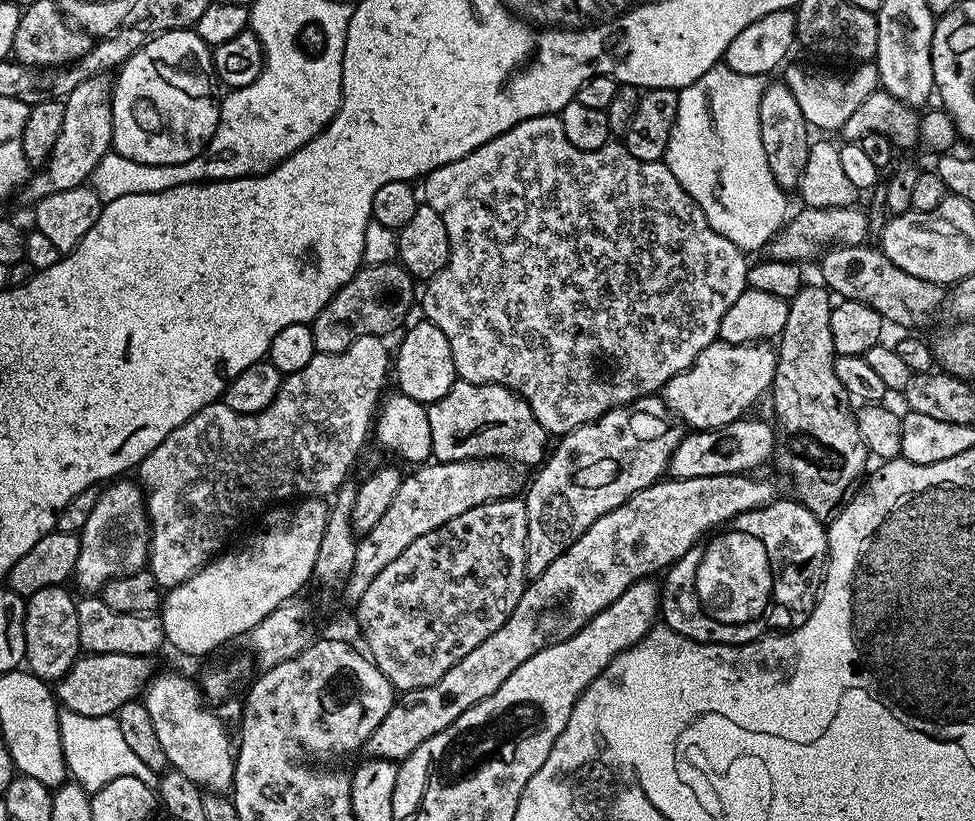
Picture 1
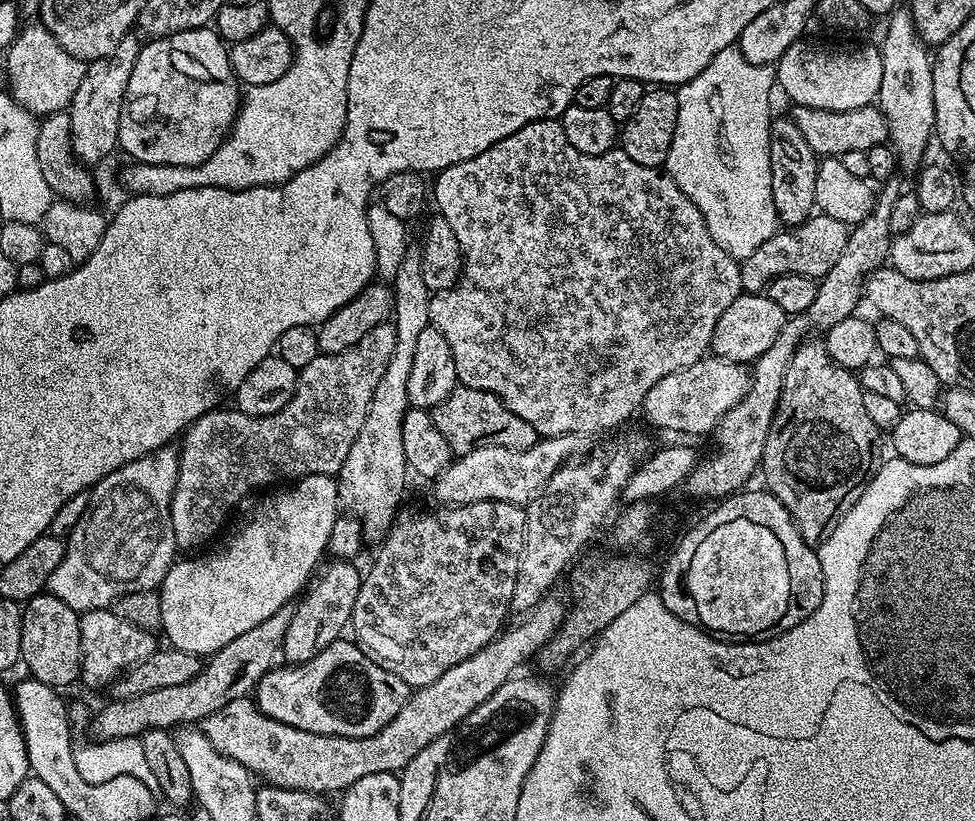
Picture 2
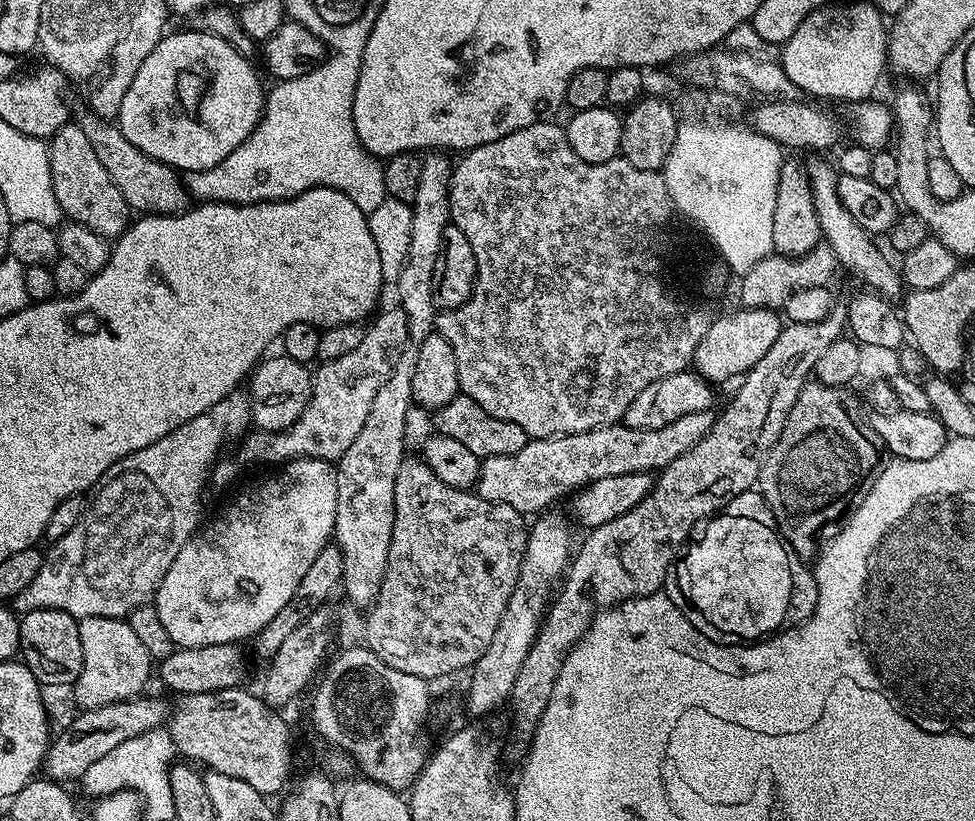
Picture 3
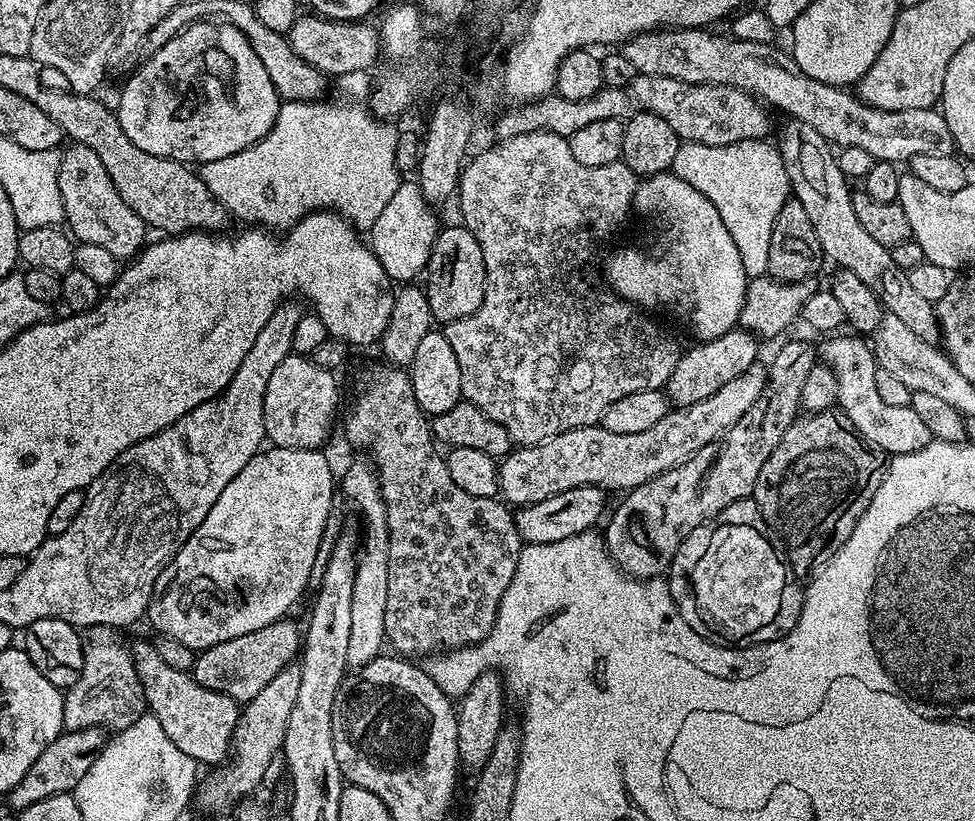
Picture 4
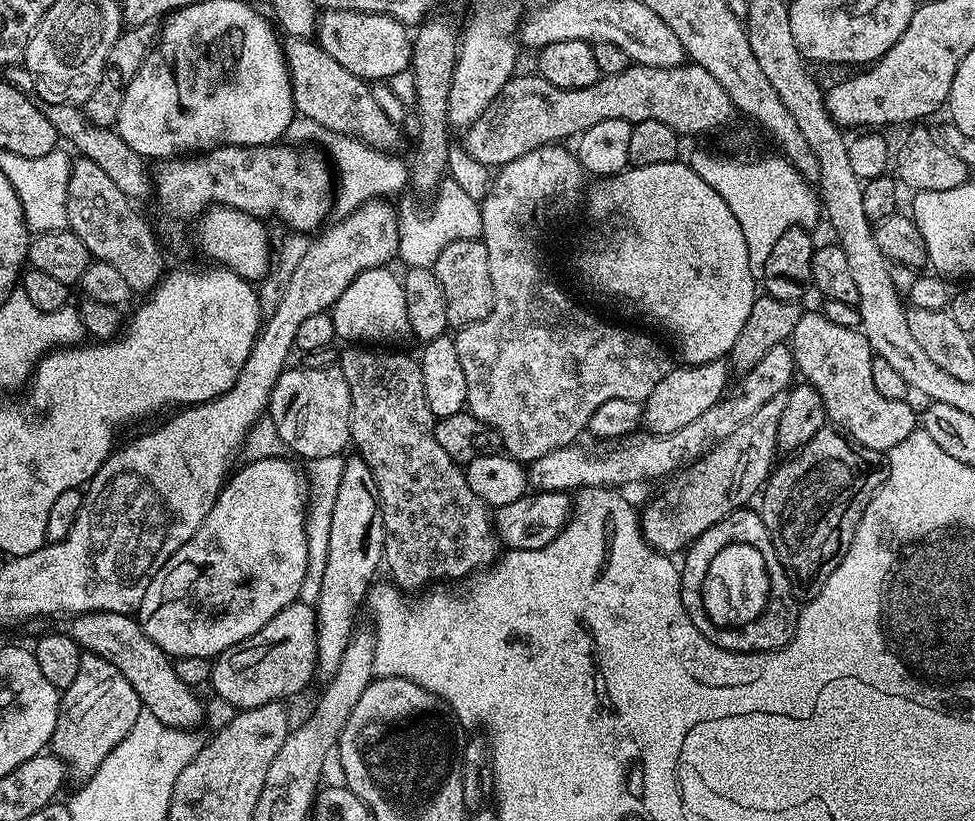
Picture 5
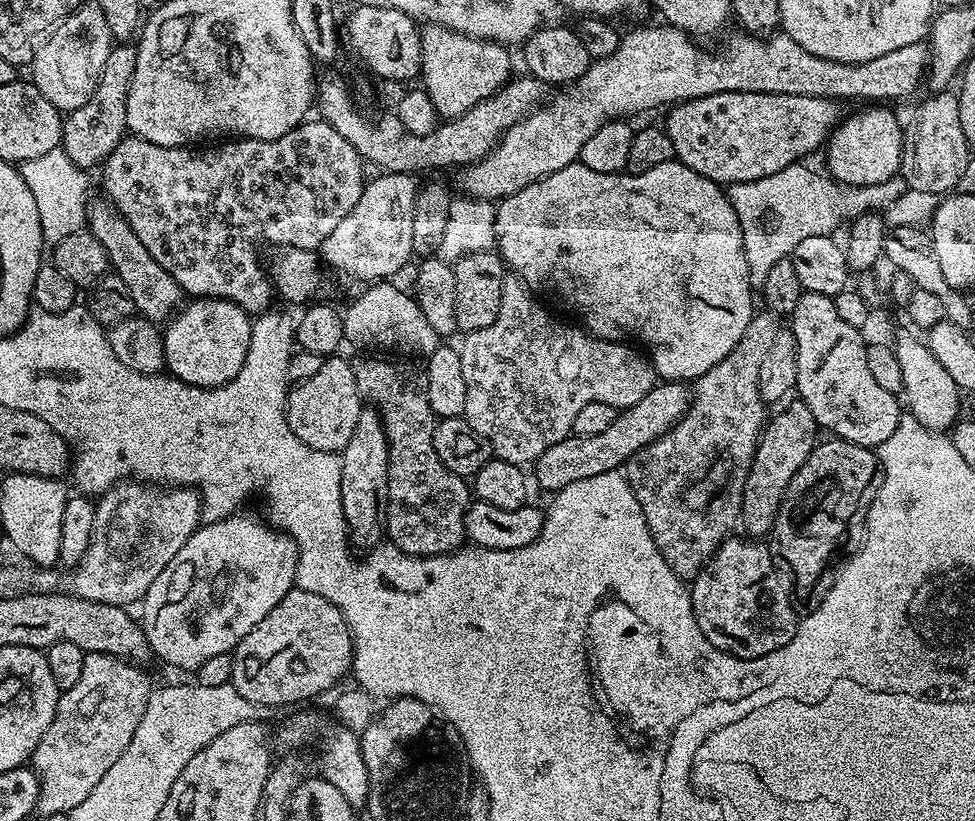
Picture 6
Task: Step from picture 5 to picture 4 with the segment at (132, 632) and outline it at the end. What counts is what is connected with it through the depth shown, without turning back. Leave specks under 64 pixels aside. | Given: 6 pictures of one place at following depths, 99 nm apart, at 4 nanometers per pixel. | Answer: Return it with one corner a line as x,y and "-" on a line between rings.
136,640
130,644
130,651
138,682
142,682
147,711
162,722
162,730
166,730
170,742
174,742
174,746
195,760
197,765
219,765
232,747
234,726
240,716
237,701
199,684
189,673
172,669
158,655
155,643

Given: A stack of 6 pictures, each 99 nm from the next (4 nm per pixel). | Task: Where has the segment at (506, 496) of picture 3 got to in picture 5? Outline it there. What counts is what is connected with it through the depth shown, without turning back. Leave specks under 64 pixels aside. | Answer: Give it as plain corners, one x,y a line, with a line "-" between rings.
787,343
775,344
752,368
743,373
744,381
740,389
731,396
725,395
706,414
694,418
694,422
687,423
680,430
670,434
632,434
627,438
613,443
605,452
595,452
592,448
583,448
583,443
573,442
564,448
559,448
548,454
542,454
537,460
531,461
526,468
526,484
529,489
538,492
566,492
571,493
572,488
583,490
586,488
619,489
619,484
636,484
639,480
656,480
659,476
671,477
700,459
708,449
719,444
742,422
746,422
770,398
785,395
793,383
795,361
792,359
792,350

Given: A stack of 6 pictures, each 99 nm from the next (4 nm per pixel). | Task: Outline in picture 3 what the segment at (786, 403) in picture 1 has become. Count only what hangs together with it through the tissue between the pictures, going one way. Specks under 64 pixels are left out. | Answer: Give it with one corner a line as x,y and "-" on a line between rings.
819,382
805,383
790,410
788,421
784,423
778,442
774,442
760,468
758,491
772,512
776,528
785,544
805,562
811,561
816,551
819,553
840,534
845,520
855,517
856,508
862,506
866,494
870,494
870,486
874,486
880,477
880,439
867,419
860,420
860,404
855,394
848,391
852,390

